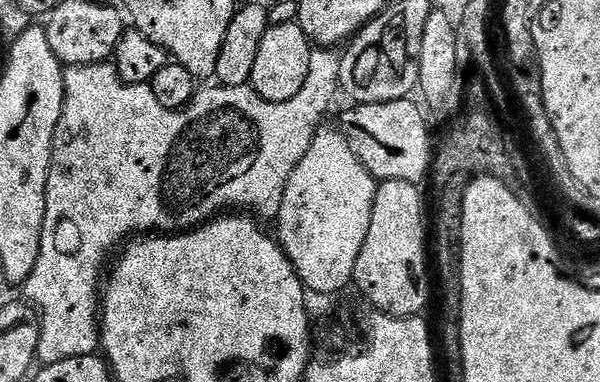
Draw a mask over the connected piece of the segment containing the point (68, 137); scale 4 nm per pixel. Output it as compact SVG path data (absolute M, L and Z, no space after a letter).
M313 49L306 84L302 84L302 88L299 90L298 96L294 96L294 100L271 102L258 96L258 92L252 89L251 85L211 84L212 86L206 87L205 90L204 87L197 89L192 103L182 110L162 108L162 104L158 104L158 99L154 97L151 85L131 86L126 84L118 76L115 65L108 62L96 62L92 66L70 66L65 69L64 107L62 116L58 120L58 128L54 132L52 167L46 188L46 220L42 232L42 248L38 252L38 264L34 264L34 272L30 272L30 276L22 283L22 290L25 294L23 297L35 307L40 315L40 335L38 336L36 357L44 366L58 364L58 360L74 360L74 356L96 354L101 349L99 313L102 309L102 279L106 274L108 253L112 249L115 251L125 240L131 239L141 232L174 234L185 230L195 230L197 226L203 226L204 223L211 222L213 218L223 215L225 212L251 212L260 220L275 219L279 215L282 208L282 196L286 192L286 184L290 184L290 172L294 172L294 168L298 168L298 160L302 160L302 156L306 156L317 130L321 129L323 122L320 121L323 120L328 105L335 100L336 93L338 95L341 93L340 60L341 55L331 49Z

